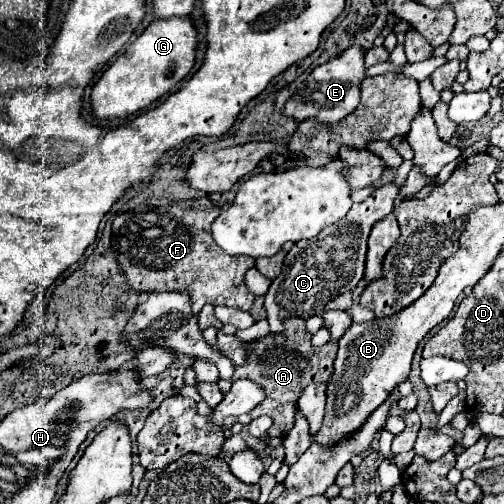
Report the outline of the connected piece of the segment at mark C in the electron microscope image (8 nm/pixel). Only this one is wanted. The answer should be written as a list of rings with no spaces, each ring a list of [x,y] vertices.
[[[386,184],[374,190],[364,202],[352,204],[350,212],[342,220],[338,220],[336,224],[330,224],[328,228],[324,228],[324,232],[320,232],[312,240],[300,240],[292,246],[292,250],[284,260],[284,268],[280,276],[272,280],[264,302],[268,310],[266,320],[270,322],[272,334],[280,334],[284,330],[282,322],[286,318],[300,316],[308,320],[310,316],[324,314],[324,308],[330,300],[358,286],[358,282],[364,276],[368,234],[378,220],[386,218],[392,212],[398,190],[400,188],[396,184]]]

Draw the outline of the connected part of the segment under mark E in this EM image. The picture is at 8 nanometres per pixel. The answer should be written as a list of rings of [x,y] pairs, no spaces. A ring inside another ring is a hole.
[[[352,46],[344,50],[338,58],[330,60],[328,64],[322,64],[312,70],[310,78],[304,82],[302,90],[296,92],[284,106],[284,114],[292,116],[296,122],[302,122],[306,118],[316,118],[318,122],[340,122],[344,116],[348,116],[360,102],[360,84],[366,78],[366,64],[364,64],[364,48]]]

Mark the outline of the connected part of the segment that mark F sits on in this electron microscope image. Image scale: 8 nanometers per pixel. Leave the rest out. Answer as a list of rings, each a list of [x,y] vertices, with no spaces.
[[[188,200],[160,208],[144,204],[132,212],[118,214],[112,224],[112,248],[132,288],[138,292],[190,292],[192,310],[196,312],[200,312],[204,304],[250,310],[254,304],[254,294],[246,288],[244,276],[250,268],[254,268],[256,260],[252,256],[230,256],[214,244],[210,226],[218,214],[220,208],[210,200]]]

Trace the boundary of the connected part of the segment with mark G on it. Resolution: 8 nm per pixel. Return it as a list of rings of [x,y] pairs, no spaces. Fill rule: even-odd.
[[[174,16],[168,20],[154,20],[126,52],[102,74],[92,88],[92,110],[98,118],[124,118],[132,116],[164,94],[168,94],[180,80],[188,76],[196,64],[198,32],[190,16]]]

